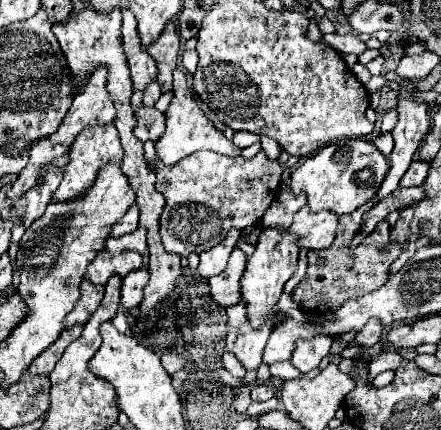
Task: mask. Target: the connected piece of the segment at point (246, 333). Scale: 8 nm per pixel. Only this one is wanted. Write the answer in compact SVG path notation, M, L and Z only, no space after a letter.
M248 320L240 328L228 326L226 348L238 356L246 370L256 370L262 364L262 352L270 336L270 330L272 324L264 324L260 326L260 330L252 330Z

